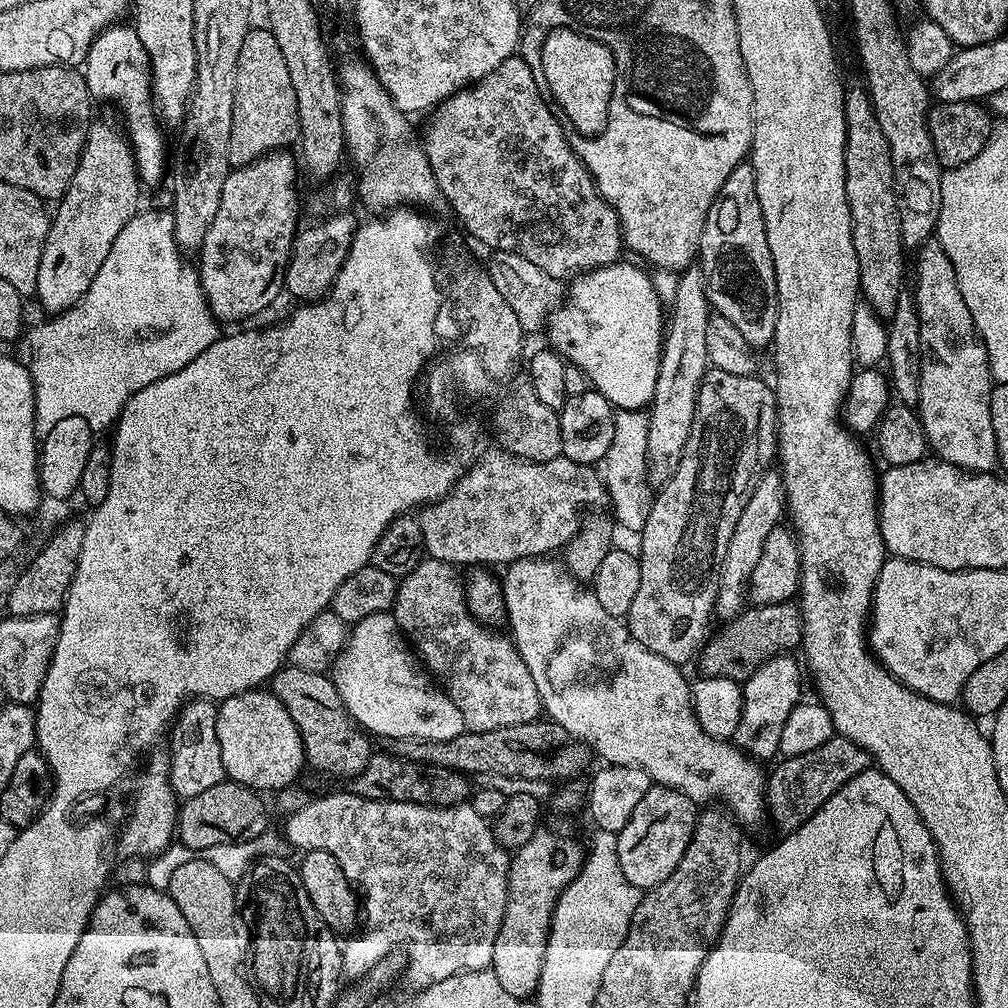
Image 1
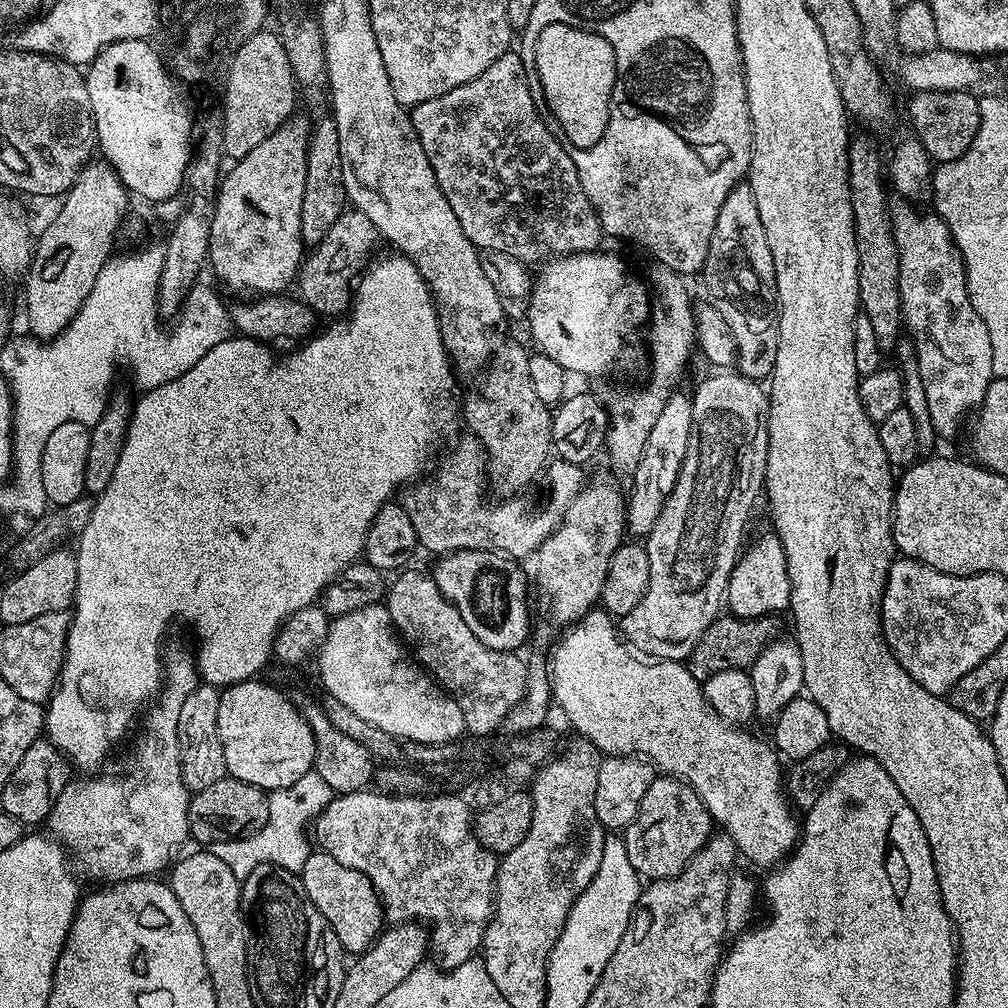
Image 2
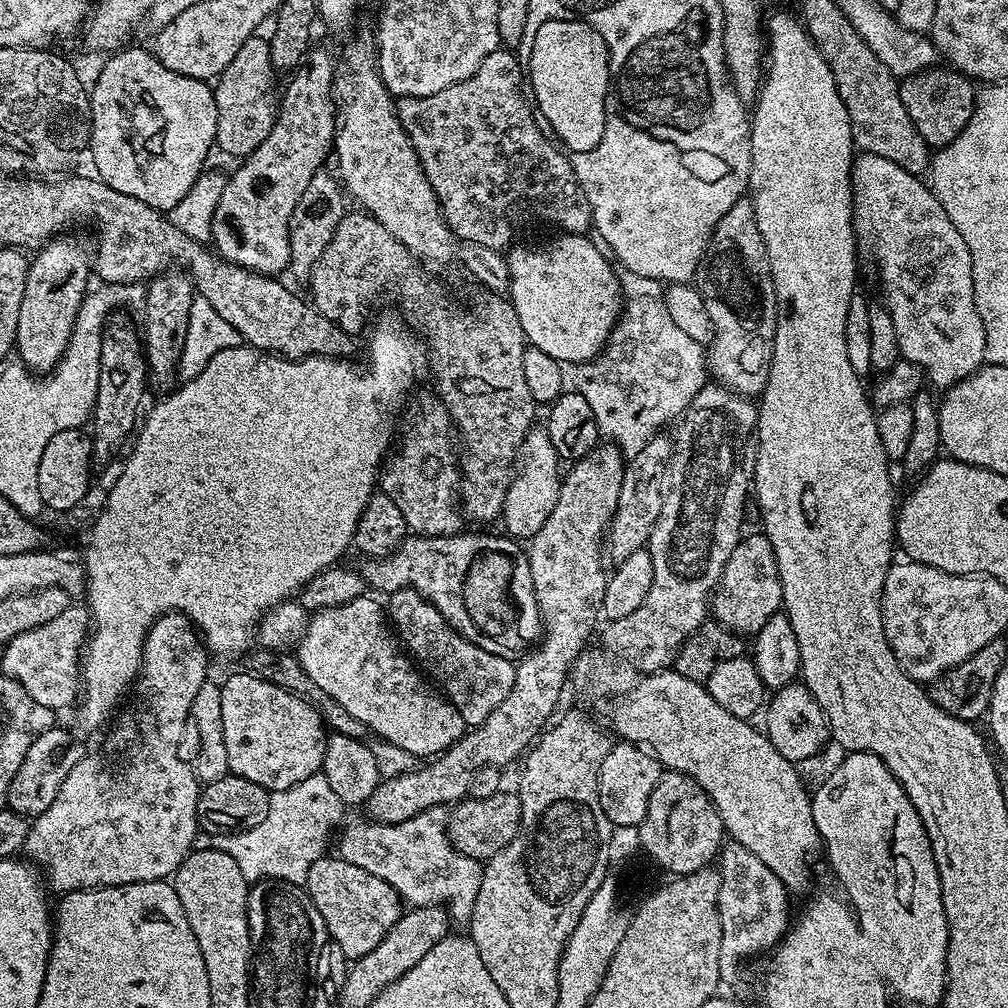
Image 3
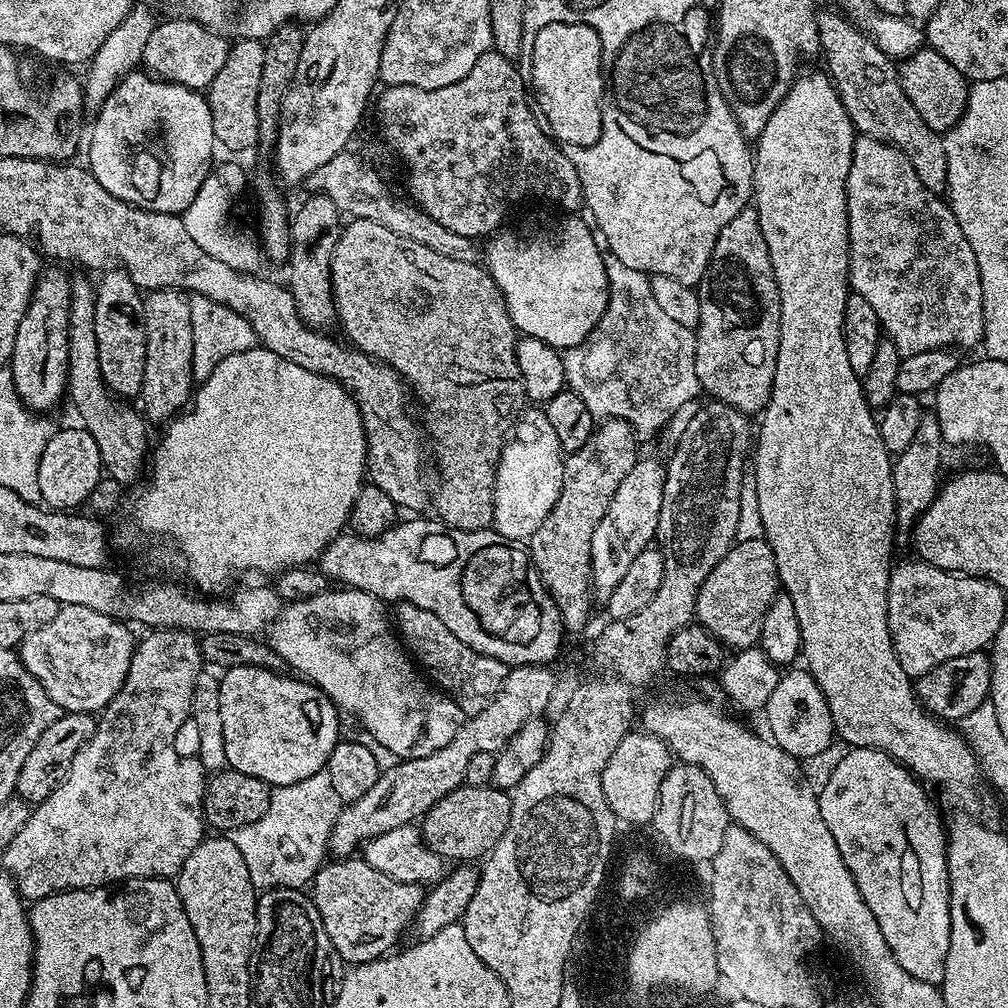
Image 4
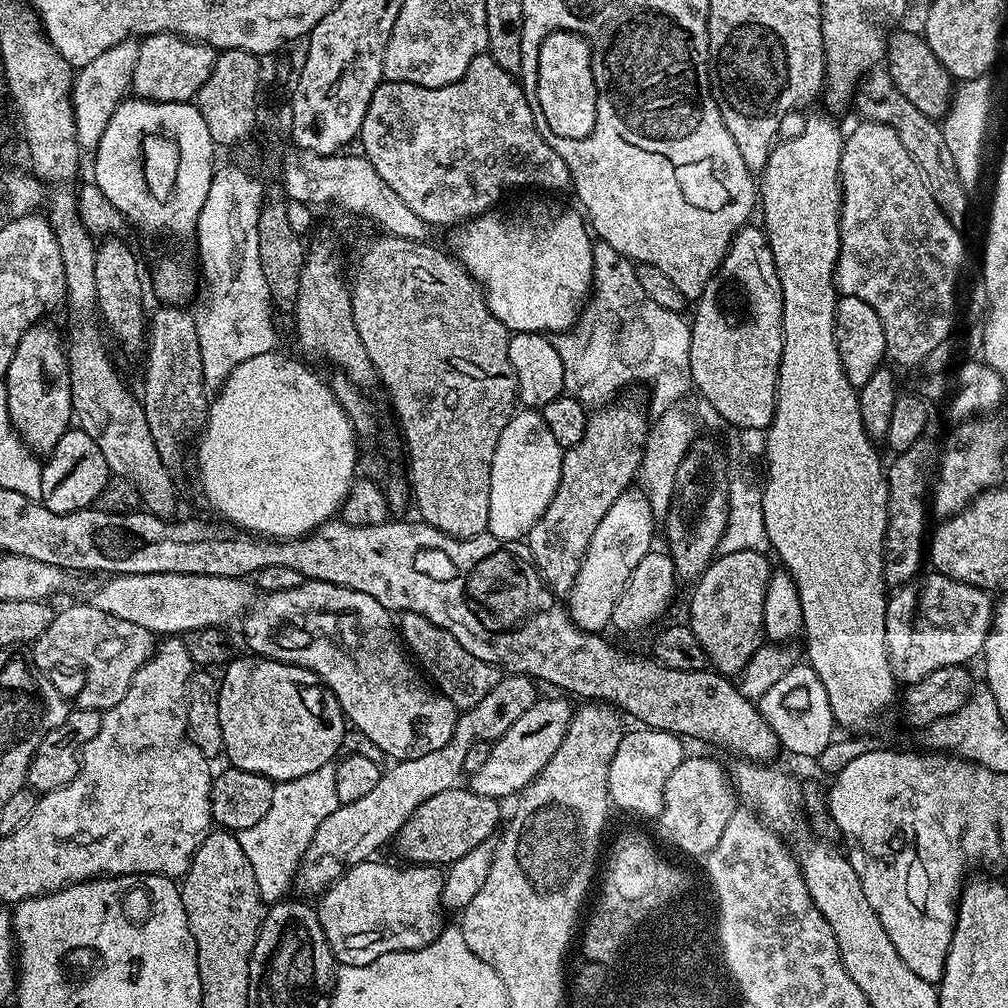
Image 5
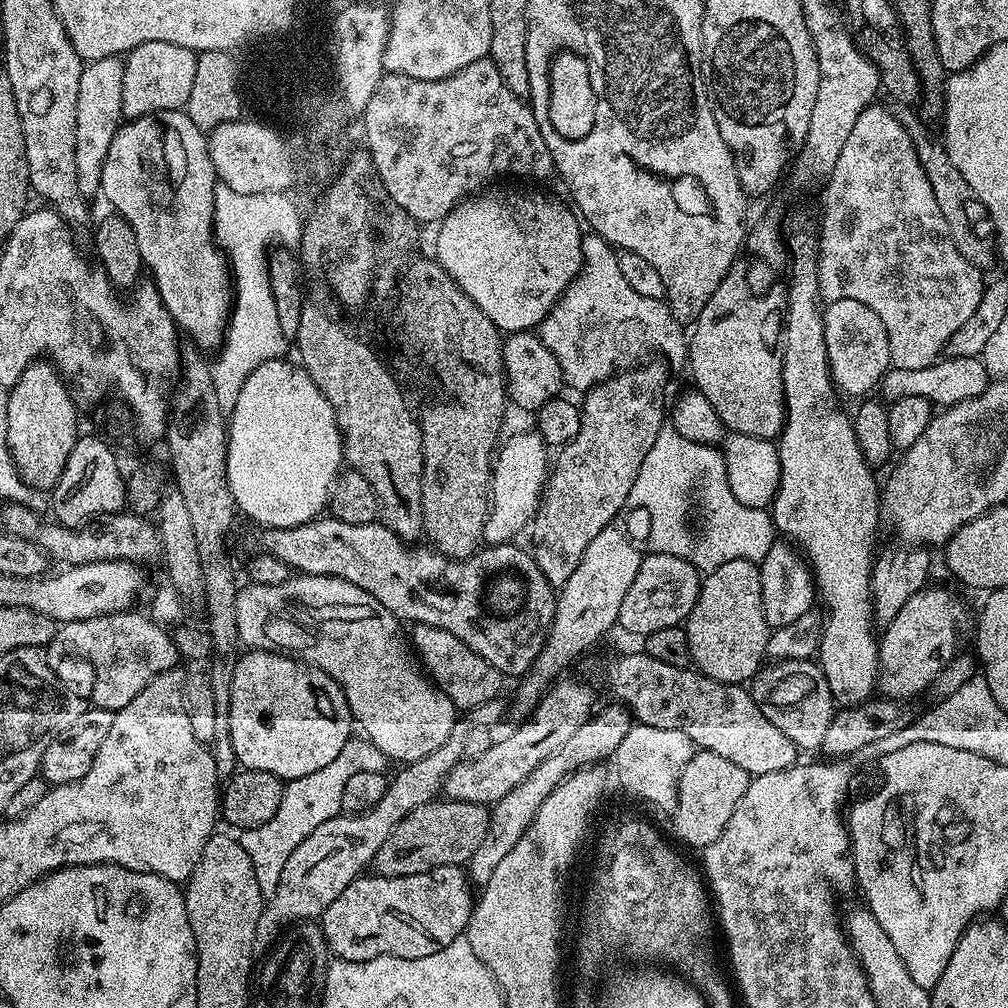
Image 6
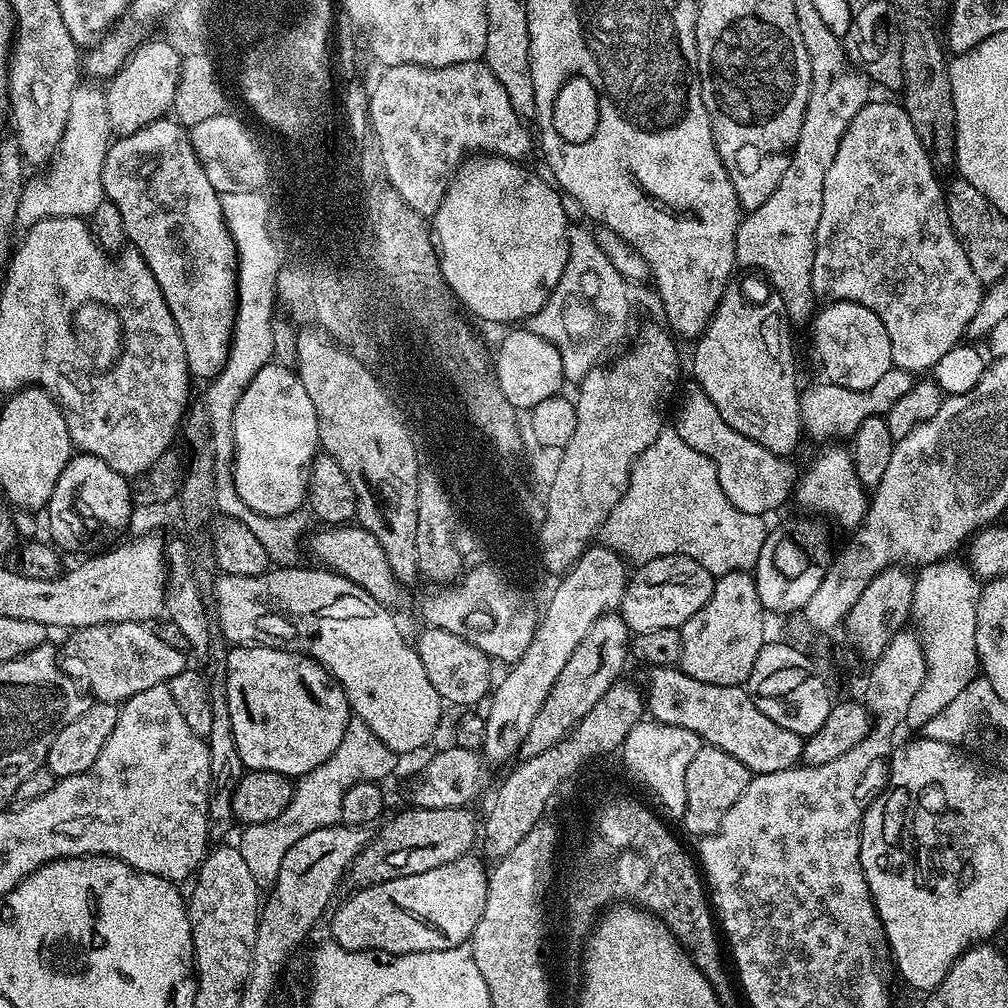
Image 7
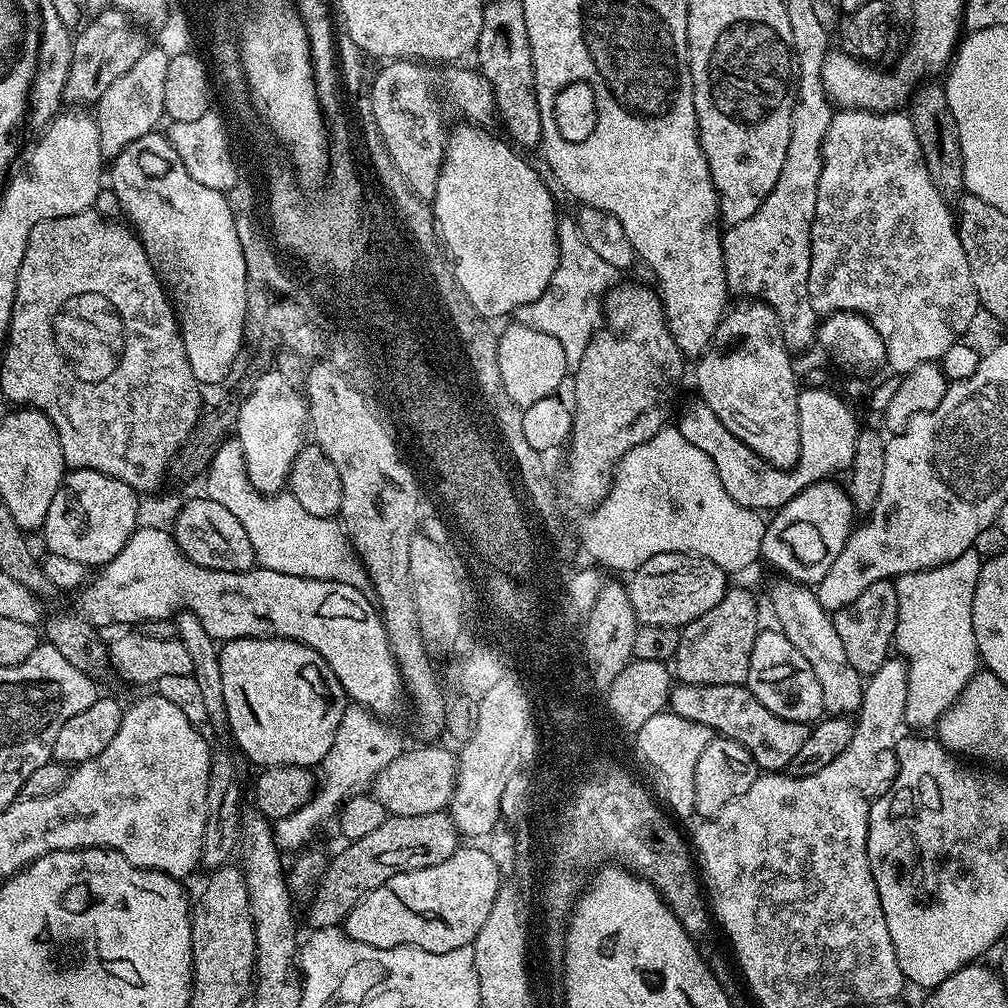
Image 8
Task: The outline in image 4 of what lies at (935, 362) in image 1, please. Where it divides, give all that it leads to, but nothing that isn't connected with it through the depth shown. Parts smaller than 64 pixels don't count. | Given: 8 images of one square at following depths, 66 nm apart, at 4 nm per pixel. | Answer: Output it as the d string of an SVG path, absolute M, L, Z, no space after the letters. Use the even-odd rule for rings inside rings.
M857 135L852 146L852 161L848 175L848 283L853 293L866 298L877 315L877 321L886 333L887 339L892 340L894 346L898 346L901 357L913 356L916 352L925 352L931 348L972 348L983 341L982 278L978 274L978 258L974 258L974 250L970 250L970 242L966 242L962 226L954 218L947 203L937 193L922 186L922 178L914 174L914 166L910 166L906 154L899 152L887 140L876 140L873 136Z

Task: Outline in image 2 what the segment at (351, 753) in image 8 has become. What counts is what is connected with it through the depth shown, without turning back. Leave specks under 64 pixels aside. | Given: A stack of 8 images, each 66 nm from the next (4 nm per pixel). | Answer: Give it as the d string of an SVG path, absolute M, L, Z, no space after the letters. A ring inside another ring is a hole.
M316 771L307 772L285 788L274 788L268 792L268 805L270 806L270 818L266 818L266 826L249 836L243 836L241 840L216 840L210 846L214 858L222 858L230 870L241 882L252 871L263 864L273 864L279 868L285 868L291 872L299 873L305 865L312 851L311 839L305 835L306 824L313 823L332 801L334 793L330 786L326 785L322 776Z

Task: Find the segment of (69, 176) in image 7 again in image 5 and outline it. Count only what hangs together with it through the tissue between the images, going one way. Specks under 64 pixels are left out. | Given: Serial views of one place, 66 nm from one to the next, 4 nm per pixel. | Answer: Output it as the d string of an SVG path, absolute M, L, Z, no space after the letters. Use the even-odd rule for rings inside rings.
M139 39L123 40L118 42L118 46L110 46L110 50L98 54L94 62L75 73L72 82L72 109L76 123L76 140L80 143L81 149L96 149L102 133L106 131L106 125L110 123L110 114L114 114L120 101L129 95L139 50Z

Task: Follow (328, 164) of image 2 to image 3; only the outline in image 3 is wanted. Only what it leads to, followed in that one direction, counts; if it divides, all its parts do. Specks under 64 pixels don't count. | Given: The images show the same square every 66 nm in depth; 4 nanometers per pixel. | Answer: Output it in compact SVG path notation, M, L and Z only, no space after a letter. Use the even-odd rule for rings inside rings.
M321 170L310 178L310 186L306 186L306 191L302 198L298 198L298 206L294 206L294 214L290 218L290 272L293 272L298 279L307 281L312 275L312 267L322 258L322 250L330 246L330 238L338 230L338 222L342 222L346 211L344 198L345 189L341 181L335 175L332 176L328 170Z

